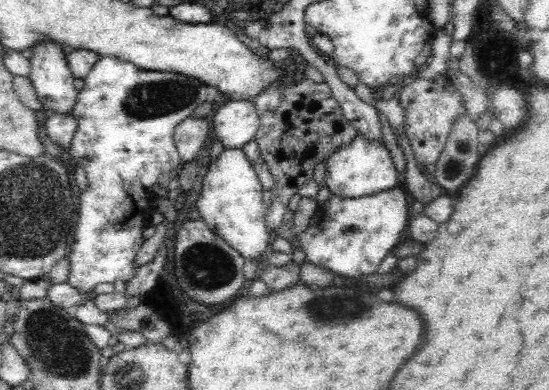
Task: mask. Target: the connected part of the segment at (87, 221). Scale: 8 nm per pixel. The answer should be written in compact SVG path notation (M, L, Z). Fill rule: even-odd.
M100 56L93 68L84 78L83 88L78 91L78 97L72 113L77 119L77 132L73 134L70 148L65 153L75 160L77 167L85 169L89 187L80 196L79 219L77 232L72 235L71 246L67 258L70 261L68 284L77 288L82 294L89 296L100 283L115 283L122 280L127 284L134 277L136 269L133 260L144 237L141 228L146 226L141 221L127 218L137 214L139 210L151 210L151 202L137 202L154 198L154 185L159 184L159 174L169 174L183 165L179 152L175 147L174 130L177 124L191 114L199 104L205 101L217 100L220 90L215 86L207 86L196 78L177 74L175 72L152 71L139 68L132 62L119 60L115 57ZM115 228L133 230L133 234L107 234Z

